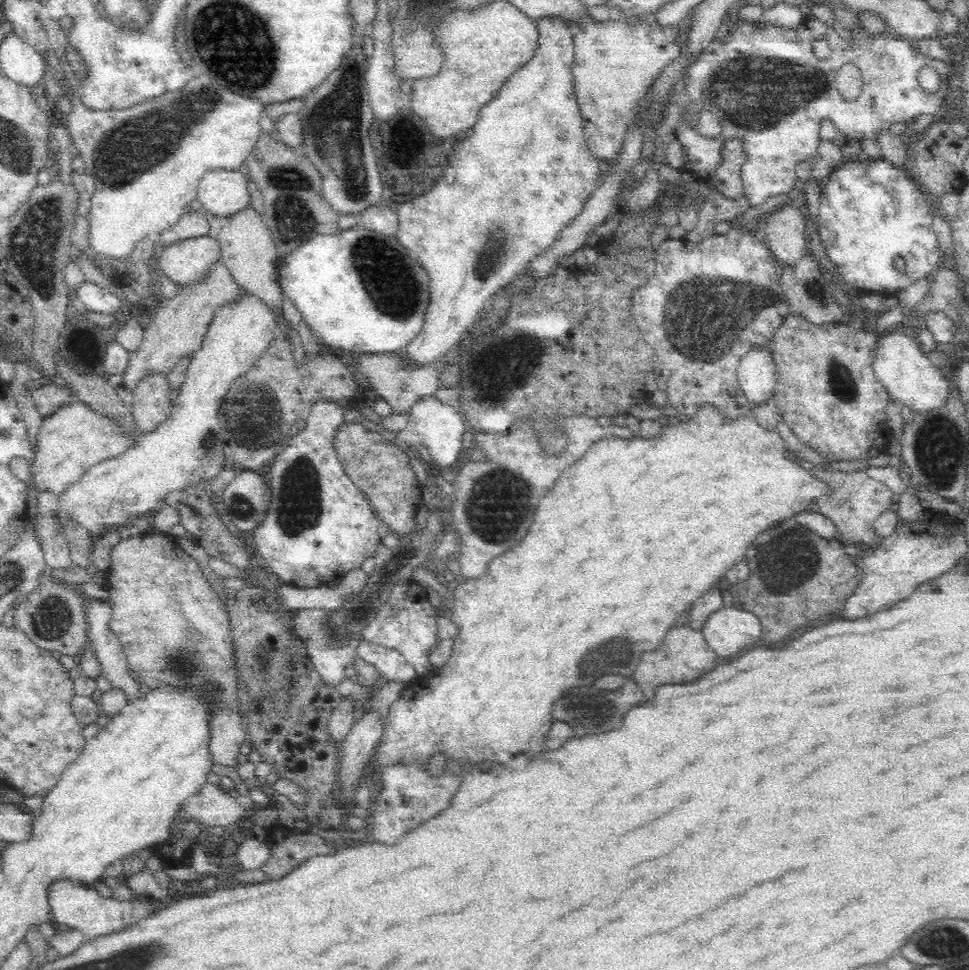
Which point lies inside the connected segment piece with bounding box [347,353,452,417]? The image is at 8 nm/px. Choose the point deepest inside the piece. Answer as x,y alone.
399,389

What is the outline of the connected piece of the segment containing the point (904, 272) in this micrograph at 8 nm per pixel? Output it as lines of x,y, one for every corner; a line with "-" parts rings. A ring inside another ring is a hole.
884,159
878,161
868,160
867,162
846,160
844,164
832,172
829,176
829,181
819,189
819,236
821,236
827,256
836,264
836,267
839,272
843,274
846,281
852,285
856,285
859,289
867,289
882,294
892,294
908,287
916,280
921,279
924,275
932,273
940,261
941,250
934,229
932,229
929,212
930,206
927,193
914,180
908,168
898,168
-
898,260
904,262
902,268
896,266

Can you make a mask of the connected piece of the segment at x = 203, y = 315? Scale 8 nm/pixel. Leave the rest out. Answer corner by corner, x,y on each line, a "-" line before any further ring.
224,263
215,266
208,282
200,285
185,285
173,299
161,299
144,311
140,347
128,353
128,363
122,372
119,387
124,392
134,392
150,377
166,378
172,369
200,349
201,340
213,313
224,304
240,296
240,287
232,279

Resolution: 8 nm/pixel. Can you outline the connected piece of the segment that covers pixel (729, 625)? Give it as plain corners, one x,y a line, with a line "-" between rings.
733,604
713,612
702,627
710,648
720,657
741,652
762,636
760,617

